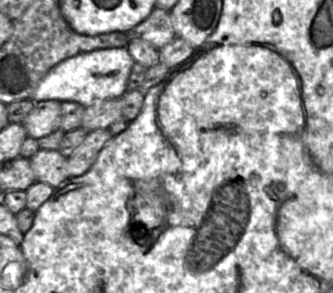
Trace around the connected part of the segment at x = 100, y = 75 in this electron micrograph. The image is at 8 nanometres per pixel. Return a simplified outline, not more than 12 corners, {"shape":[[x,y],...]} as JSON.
{"shape":[[127,47],[57,64],[31,96],[84,107],[121,98],[134,64]]}

